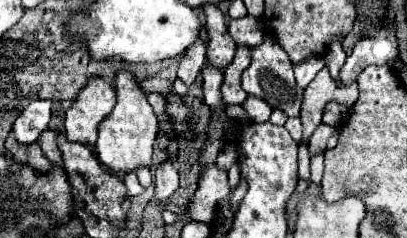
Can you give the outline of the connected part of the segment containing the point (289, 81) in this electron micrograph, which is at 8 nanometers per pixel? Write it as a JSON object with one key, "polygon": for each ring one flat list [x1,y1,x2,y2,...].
{"polygon":[[264,36,262,44,250,48,250,64,242,72,240,78,242,78,242,88,244,88,246,94,266,100,272,108,282,108,288,116,298,116,300,114,302,90,294,82,294,70,292,70,290,58,286,56,282,46,274,38]]}

